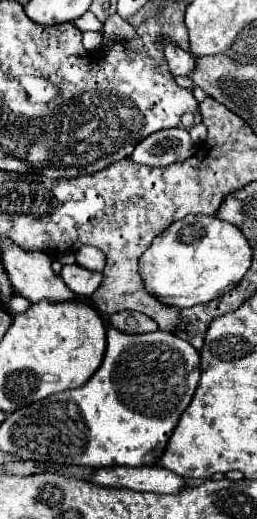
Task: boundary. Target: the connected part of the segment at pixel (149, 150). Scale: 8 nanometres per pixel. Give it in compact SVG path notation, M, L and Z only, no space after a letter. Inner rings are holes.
M182 127L156 131L154 135L148 135L148 139L140 141L130 159L148 165L148 167L166 167L176 161L184 161L194 153L194 143L190 139L190 133Z

